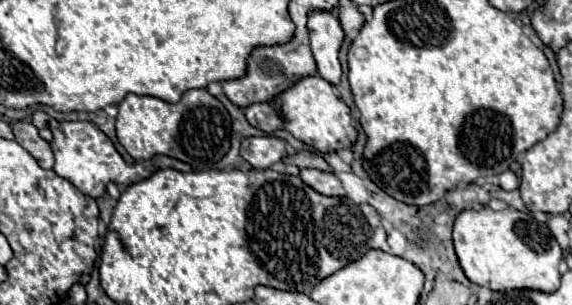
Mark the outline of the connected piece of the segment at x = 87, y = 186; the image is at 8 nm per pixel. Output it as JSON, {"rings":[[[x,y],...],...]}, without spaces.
{"rings":[[[61,120],[59,126],[53,130],[51,150],[55,154],[55,172],[61,178],[67,178],[71,184],[75,184],[83,194],[89,194],[93,198],[101,198],[109,182],[115,182],[117,186],[131,186],[135,182],[149,178],[159,168],[175,168],[181,172],[189,172],[189,166],[185,162],[179,162],[169,156],[155,156],[151,158],[151,164],[141,162],[141,164],[129,166],[115,150],[113,142],[95,124],[85,120],[75,120],[75,122]]]}

